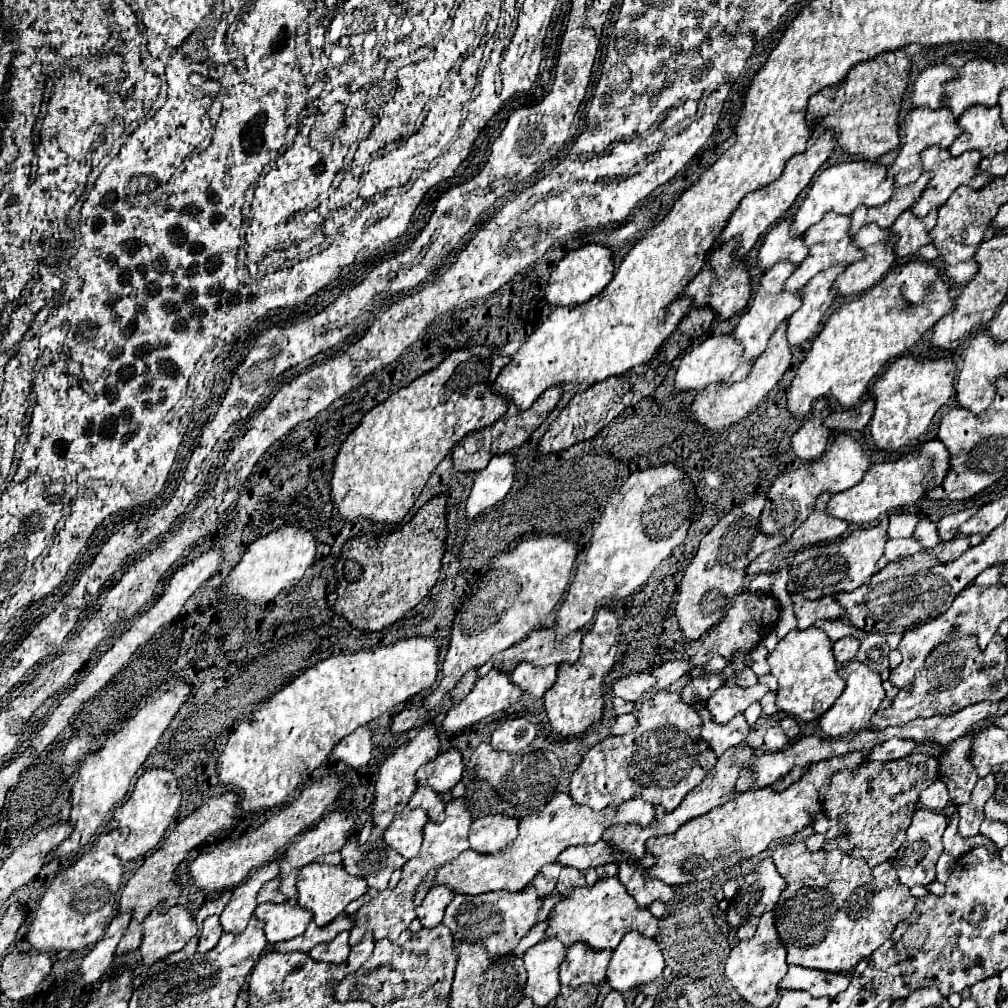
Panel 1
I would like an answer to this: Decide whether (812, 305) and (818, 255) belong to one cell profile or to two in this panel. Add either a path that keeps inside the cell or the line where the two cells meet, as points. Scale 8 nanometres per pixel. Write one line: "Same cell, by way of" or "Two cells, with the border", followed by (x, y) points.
Two cells, with the border (800, 292), (800, 289), (803, 289), (803, 286), (811, 278), (820, 274), (823, 270), (828, 270), (838, 265), (846, 267)

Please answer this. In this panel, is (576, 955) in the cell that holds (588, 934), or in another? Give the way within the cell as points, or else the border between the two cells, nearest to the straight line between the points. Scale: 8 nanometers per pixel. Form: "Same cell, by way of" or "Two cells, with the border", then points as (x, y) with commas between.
Two cells, with the border (567, 947), (572, 946), (576, 943), (583, 943), (586, 947), (595, 950), (609, 949), (612, 951)

